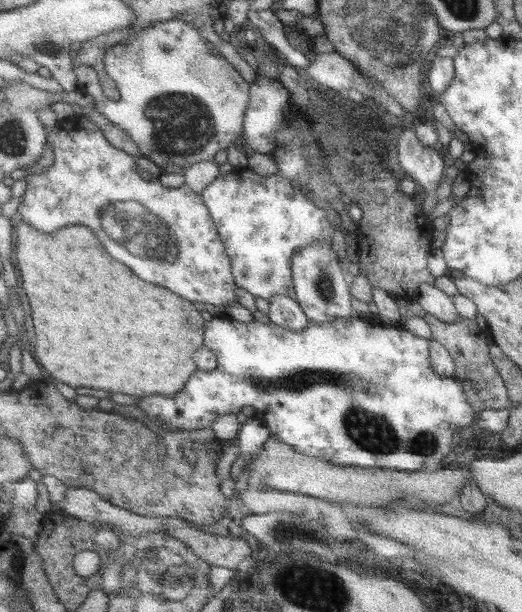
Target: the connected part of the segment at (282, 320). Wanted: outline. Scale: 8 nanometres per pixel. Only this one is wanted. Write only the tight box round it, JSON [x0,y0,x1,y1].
[268,294,310,331]

